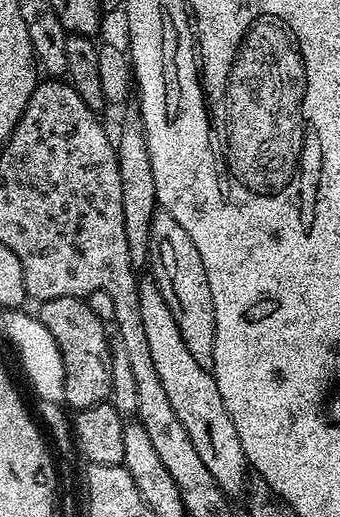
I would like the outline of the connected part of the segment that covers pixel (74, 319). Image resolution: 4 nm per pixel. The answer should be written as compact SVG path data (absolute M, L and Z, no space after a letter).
M79 296L42 300L38 308L41 309L36 309L37 319L51 332L62 354L64 403L73 410L106 403L111 390L111 339L105 333L106 321L100 320Z

